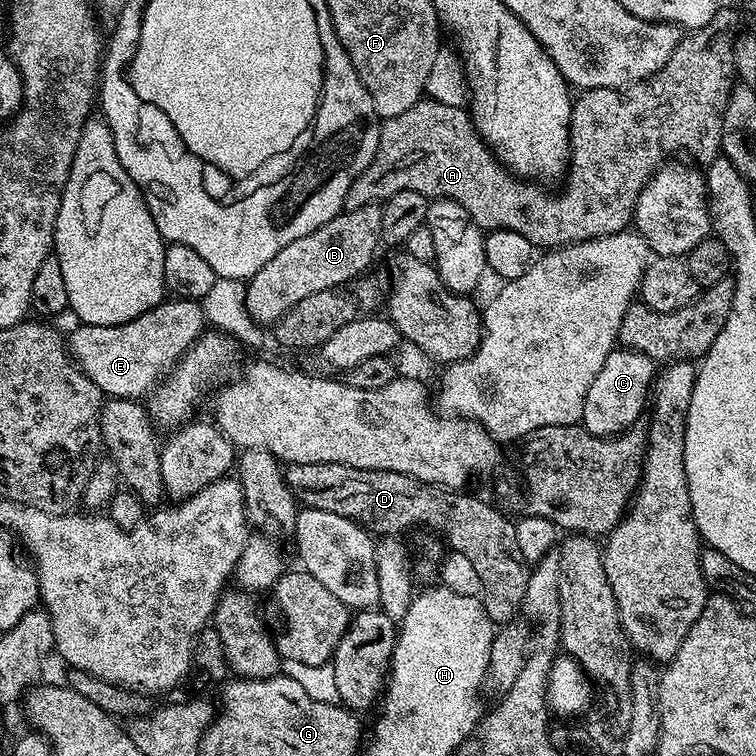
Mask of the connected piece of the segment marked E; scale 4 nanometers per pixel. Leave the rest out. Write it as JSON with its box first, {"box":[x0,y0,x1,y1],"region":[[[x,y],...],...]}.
{"box":[66,298,206,401],"region":[[[176,298],[171,302],[154,306],[150,310],[146,310],[146,314],[138,314],[138,318],[125,324],[115,324],[114,326],[81,324],[80,328],[66,336],[66,347],[72,359],[84,371],[86,378],[90,378],[90,382],[94,382],[104,391],[105,397],[134,401],[147,397],[164,379],[176,361],[182,359],[192,349],[194,342],[204,335],[206,321],[201,301]]]}

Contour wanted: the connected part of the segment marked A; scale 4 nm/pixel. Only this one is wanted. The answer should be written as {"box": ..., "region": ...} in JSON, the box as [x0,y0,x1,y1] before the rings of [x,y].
{"box":[344,6,741,250],"region":[[[721,6],[716,9],[714,18],[710,18],[710,22],[706,22],[706,26],[693,28],[687,34],[681,35],[674,54],[670,54],[670,58],[666,62],[666,66],[662,66],[662,70],[658,70],[645,80],[639,80],[636,84],[628,85],[627,88],[589,88],[581,91],[572,101],[572,117],[568,127],[568,166],[566,175],[562,180],[564,189],[560,193],[547,192],[544,189],[547,187],[536,182],[525,182],[515,172],[505,168],[497,160],[496,155],[492,153],[487,141],[480,137],[480,131],[474,126],[467,107],[446,106],[437,100],[422,98],[414,106],[410,106],[410,110],[406,110],[403,114],[398,114],[394,118],[381,123],[378,150],[374,154],[370,166],[366,166],[366,170],[362,170],[362,174],[358,174],[358,178],[354,178],[354,182],[344,199],[344,211],[358,210],[367,204],[380,204],[389,200],[394,194],[398,194],[398,190],[418,190],[418,194],[427,196],[429,201],[453,200],[458,202],[458,206],[462,206],[462,210],[466,210],[466,214],[470,214],[470,218],[482,230],[495,230],[498,228],[514,230],[514,234],[522,234],[522,238],[526,238],[526,242],[530,242],[540,250],[551,250],[578,240],[596,240],[599,236],[609,236],[615,232],[623,232],[633,223],[638,194],[642,194],[642,190],[648,185],[649,178],[659,170],[661,164],[679,157],[676,156],[679,152],[685,152],[686,155],[693,156],[693,158],[688,158],[691,158],[700,166],[707,166],[715,156],[721,155],[720,120],[724,117],[726,102],[732,93],[732,86],[738,80],[734,64],[734,44],[741,28],[739,14],[732,8]]]}

